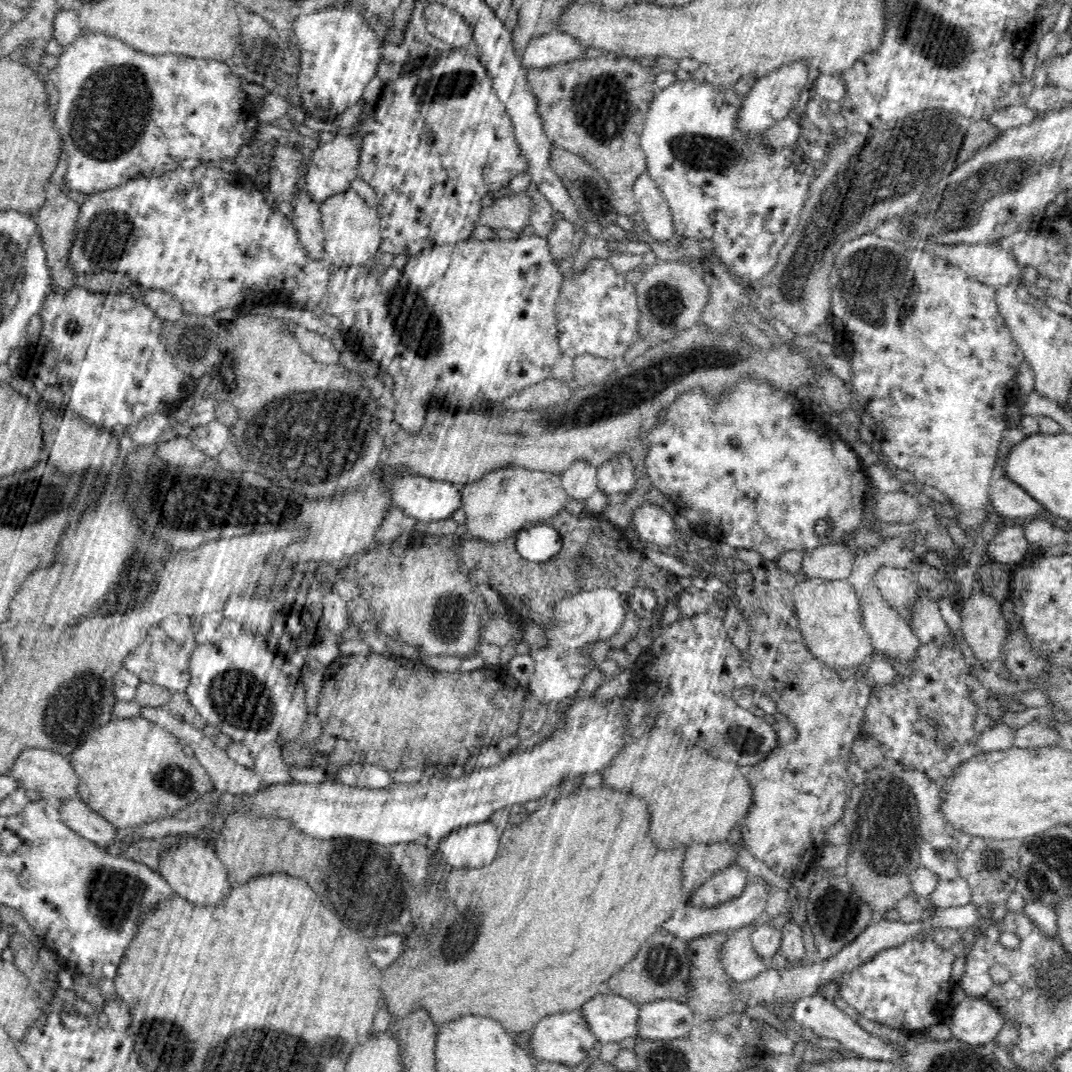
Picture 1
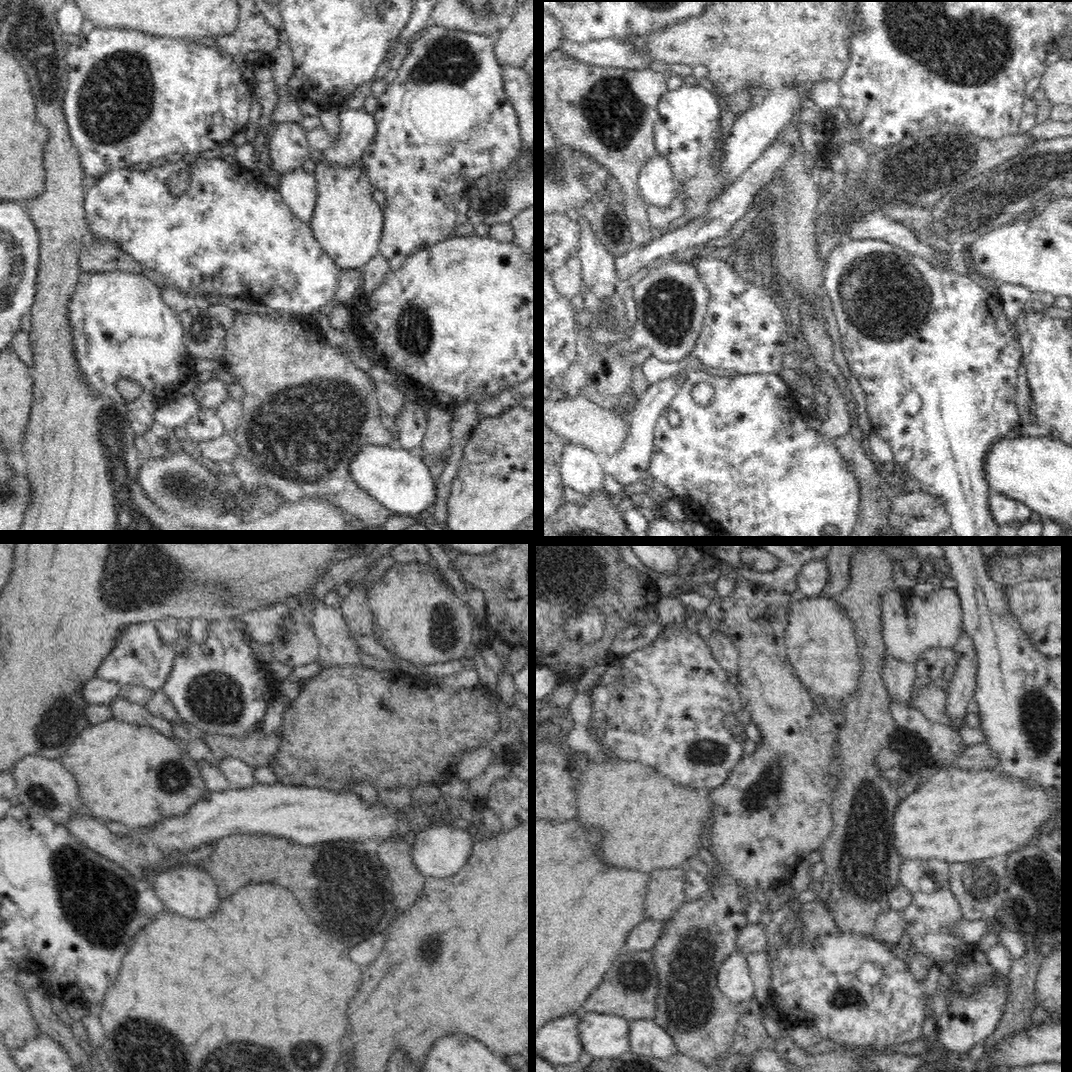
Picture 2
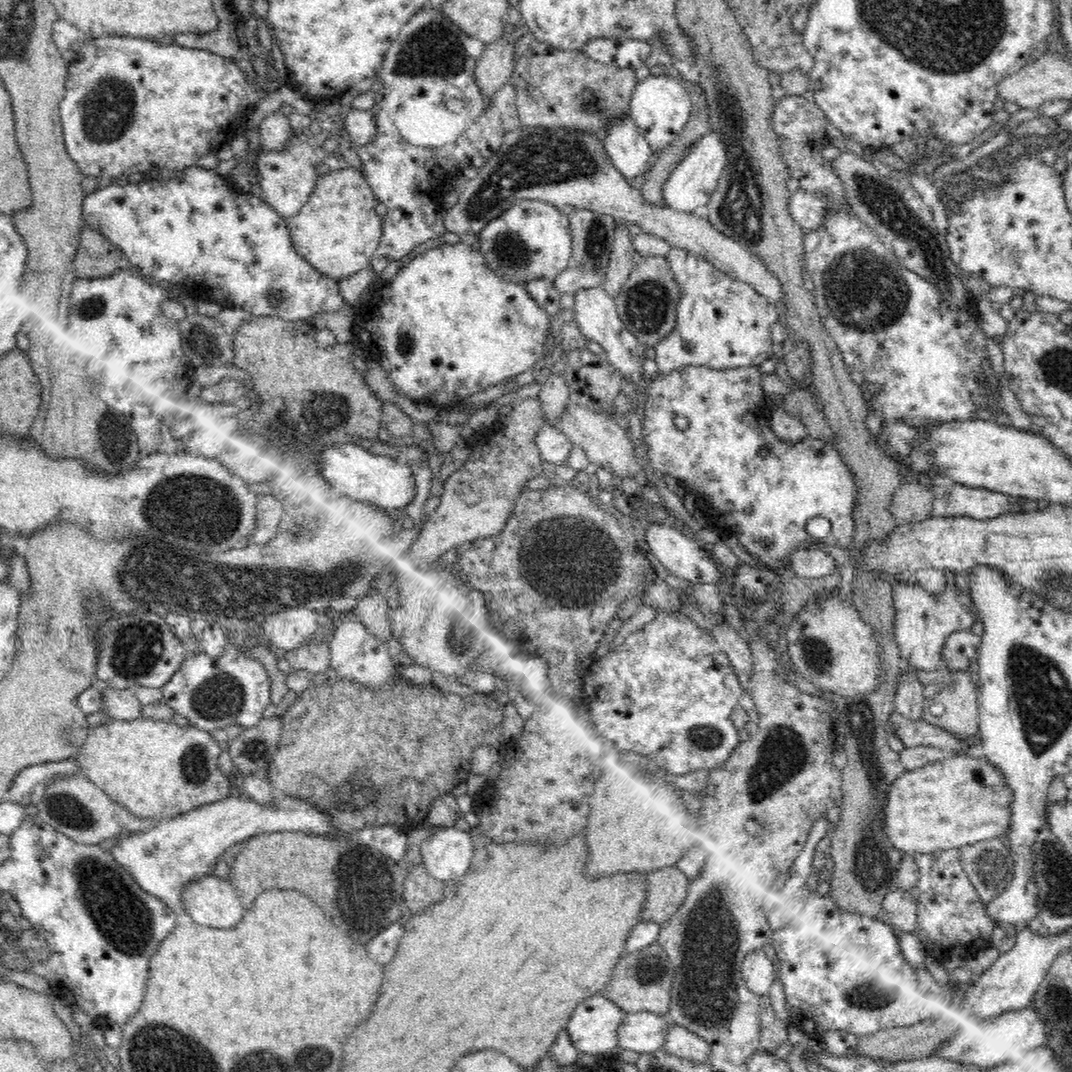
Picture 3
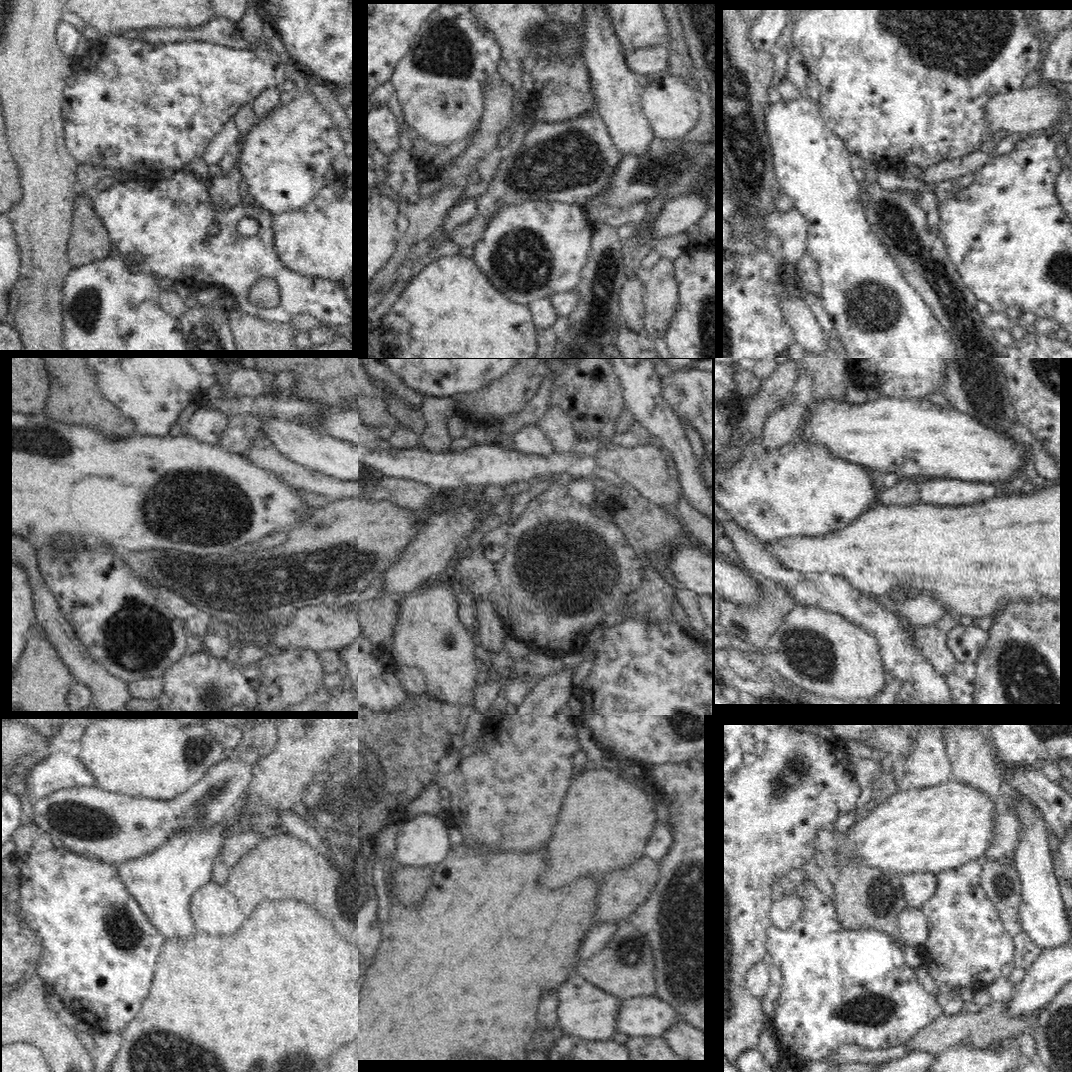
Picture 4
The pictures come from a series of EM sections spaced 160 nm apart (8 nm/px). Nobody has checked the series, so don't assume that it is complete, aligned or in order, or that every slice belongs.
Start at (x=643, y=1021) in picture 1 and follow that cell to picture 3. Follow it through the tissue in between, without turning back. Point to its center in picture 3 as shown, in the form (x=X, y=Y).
(x=682, y=1043)

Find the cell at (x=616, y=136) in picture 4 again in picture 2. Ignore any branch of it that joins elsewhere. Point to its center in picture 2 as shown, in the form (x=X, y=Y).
(x=657, y=184)

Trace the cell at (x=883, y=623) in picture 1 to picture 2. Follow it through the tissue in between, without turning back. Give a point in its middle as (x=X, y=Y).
(x=900, y=677)

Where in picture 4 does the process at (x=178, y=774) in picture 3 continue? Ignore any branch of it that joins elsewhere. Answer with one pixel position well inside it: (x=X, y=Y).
(x=156, y=758)

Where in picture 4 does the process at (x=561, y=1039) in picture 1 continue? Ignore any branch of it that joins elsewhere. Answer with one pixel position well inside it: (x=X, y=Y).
(x=585, y=1012)

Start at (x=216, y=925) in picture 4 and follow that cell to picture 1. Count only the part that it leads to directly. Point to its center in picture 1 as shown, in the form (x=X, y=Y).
(x=194, y=871)

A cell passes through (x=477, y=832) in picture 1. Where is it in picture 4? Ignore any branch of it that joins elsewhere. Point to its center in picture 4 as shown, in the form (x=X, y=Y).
(x=422, y=842)

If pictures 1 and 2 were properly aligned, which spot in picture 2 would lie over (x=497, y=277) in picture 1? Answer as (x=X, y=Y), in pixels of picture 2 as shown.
(x=498, y=270)

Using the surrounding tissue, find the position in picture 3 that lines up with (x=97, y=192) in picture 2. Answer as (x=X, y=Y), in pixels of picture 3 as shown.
(x=90, y=201)

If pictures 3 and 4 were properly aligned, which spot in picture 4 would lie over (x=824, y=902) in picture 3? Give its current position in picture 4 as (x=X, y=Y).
(x=838, y=915)

